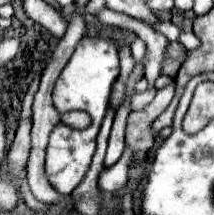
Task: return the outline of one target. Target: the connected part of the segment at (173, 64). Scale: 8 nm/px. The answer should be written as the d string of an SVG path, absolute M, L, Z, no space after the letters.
M172 41L168 45L168 53L166 53L166 59L164 59L164 67L162 67L162 73L168 75L168 77L176 77L180 65L186 61L188 57L188 51L182 43L178 41Z

